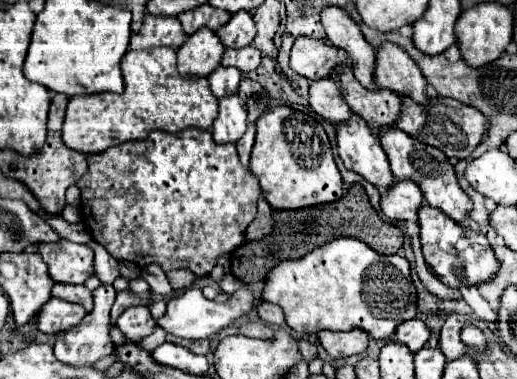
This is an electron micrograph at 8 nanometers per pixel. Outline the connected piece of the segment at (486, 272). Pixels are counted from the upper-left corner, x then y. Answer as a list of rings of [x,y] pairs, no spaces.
[[[422,206],[418,216],[420,216],[418,224],[420,224],[424,260],[432,270],[432,274],[438,276],[444,284],[448,284],[450,288],[462,288],[462,286],[470,288],[470,286],[488,282],[492,280],[492,276],[496,276],[500,264],[484,234],[474,232],[470,228],[462,228],[460,224],[454,224],[454,220],[444,216],[444,212],[438,212],[436,208],[430,208],[430,206]]]

